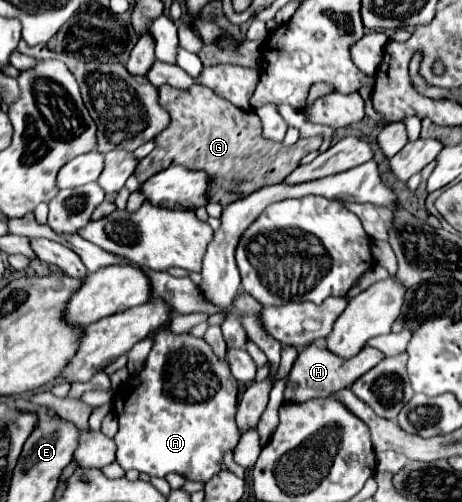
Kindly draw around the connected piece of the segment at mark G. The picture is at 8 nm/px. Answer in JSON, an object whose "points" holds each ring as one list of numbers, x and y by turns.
{"points":[[162,85,160,103,162,103,162,107,166,107,172,121,166,127,166,131,162,131,154,139,156,141,154,151,150,155,146,155,144,159,140,159,140,163,134,171,134,175,140,183,146,183,146,179,156,175,158,171,164,171,172,165,182,165,186,169,200,169,200,171,210,173,214,179,212,193,218,191,218,199,240,199,240,197,250,195,252,191,260,189,262,185,280,183,290,171,294,171,298,167,298,161,304,155,318,151,318,147,324,141,322,135,308,137,308,139,300,137,292,147,284,147,278,141,266,139,262,135,262,121,256,113,246,113,246,111,234,107,232,103,226,103,226,99,218,99,218,95,214,95,214,91,210,91,204,85,192,85,190,89,176,89,172,85]]}

